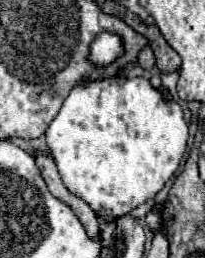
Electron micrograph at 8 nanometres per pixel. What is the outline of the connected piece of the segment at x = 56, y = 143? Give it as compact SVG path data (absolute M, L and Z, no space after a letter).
M111 77L77 85L65 99L61 111L47 127L47 145L65 187L83 199L103 221L113 221L121 213L131 213L143 201L153 199L165 181L177 171L189 137L179 103L167 101L143 77Z

